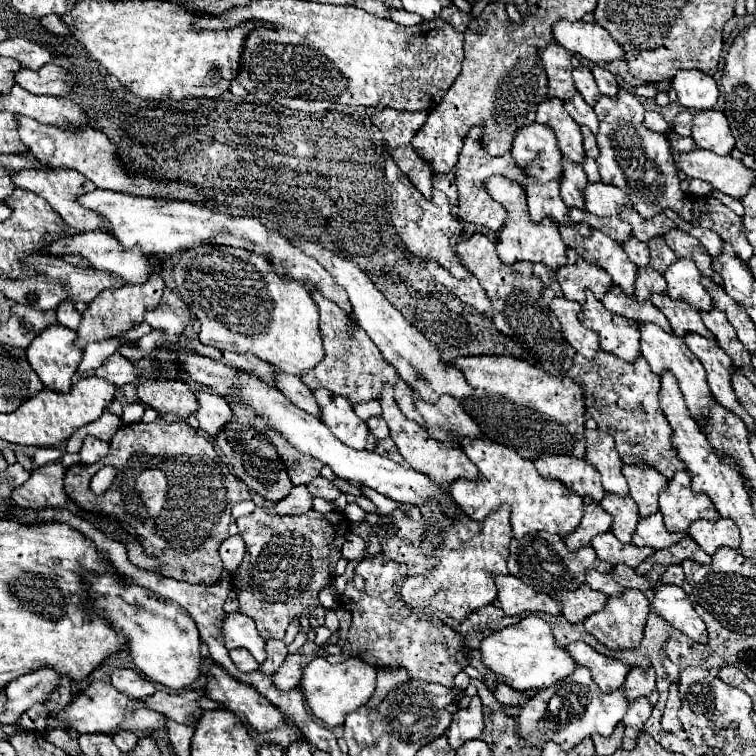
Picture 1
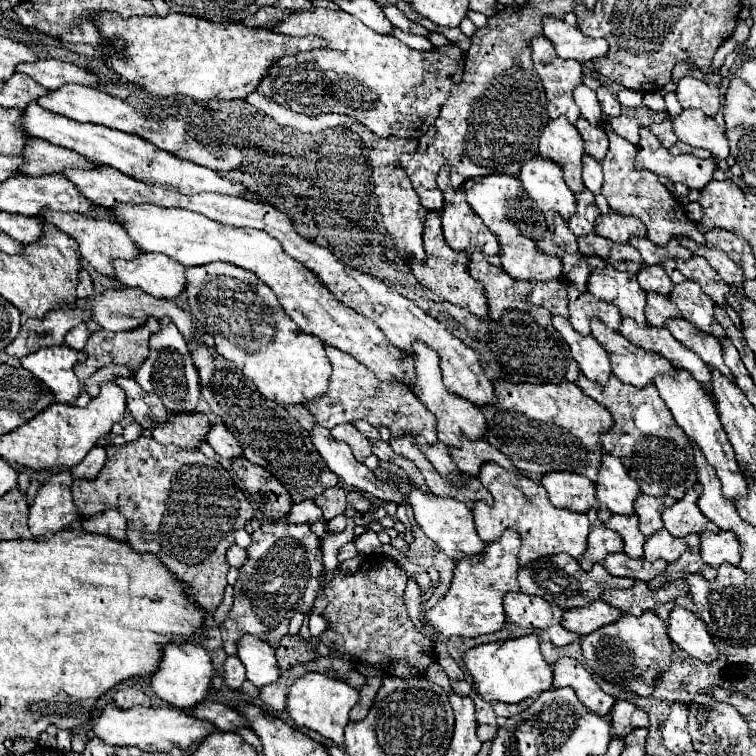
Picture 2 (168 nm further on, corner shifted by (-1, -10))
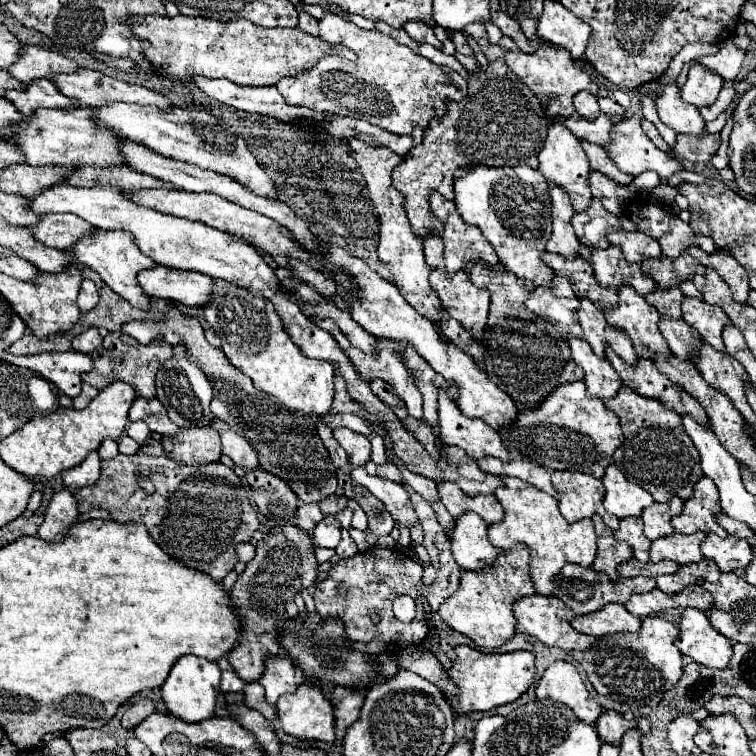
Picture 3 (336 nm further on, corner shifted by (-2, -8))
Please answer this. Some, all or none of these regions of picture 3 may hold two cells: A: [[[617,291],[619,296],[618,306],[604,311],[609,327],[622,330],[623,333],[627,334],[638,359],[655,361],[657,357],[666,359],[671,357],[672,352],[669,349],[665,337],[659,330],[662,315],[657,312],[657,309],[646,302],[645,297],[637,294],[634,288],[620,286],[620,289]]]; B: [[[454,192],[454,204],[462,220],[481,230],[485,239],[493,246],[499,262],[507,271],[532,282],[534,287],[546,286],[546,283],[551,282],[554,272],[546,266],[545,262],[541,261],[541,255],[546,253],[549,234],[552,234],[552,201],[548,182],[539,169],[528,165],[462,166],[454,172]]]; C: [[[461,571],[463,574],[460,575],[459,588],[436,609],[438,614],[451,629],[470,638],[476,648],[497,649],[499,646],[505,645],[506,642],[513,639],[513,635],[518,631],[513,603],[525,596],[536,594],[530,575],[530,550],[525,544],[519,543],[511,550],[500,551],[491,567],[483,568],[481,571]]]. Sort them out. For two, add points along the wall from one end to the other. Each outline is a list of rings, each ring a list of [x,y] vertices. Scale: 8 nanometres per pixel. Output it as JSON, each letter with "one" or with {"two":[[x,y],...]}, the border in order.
{"A":"one","B":"one","C":"one"}

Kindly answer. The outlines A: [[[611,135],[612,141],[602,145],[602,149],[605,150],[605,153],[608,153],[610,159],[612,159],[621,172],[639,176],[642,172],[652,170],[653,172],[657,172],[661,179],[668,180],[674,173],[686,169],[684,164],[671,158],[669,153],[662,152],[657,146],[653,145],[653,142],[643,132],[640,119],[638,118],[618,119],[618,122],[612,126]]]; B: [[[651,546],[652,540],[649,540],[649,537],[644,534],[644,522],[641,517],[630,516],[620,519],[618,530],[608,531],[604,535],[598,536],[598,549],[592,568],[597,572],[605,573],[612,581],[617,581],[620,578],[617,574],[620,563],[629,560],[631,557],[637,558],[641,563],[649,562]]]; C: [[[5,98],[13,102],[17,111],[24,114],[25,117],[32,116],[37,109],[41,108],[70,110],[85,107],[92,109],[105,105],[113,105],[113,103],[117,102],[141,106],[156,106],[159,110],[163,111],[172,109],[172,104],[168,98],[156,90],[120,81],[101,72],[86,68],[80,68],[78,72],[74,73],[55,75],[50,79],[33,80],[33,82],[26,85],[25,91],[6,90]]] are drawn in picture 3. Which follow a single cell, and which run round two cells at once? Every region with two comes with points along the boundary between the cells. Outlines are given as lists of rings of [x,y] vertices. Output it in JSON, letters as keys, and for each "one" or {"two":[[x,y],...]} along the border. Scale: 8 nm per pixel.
{"A":"one","B":{"two":[[611,532],[613,536],[623,540],[628,545],[633,556]]},"C":{"two":[[50,79],[64,95],[76,100],[80,106]]}}

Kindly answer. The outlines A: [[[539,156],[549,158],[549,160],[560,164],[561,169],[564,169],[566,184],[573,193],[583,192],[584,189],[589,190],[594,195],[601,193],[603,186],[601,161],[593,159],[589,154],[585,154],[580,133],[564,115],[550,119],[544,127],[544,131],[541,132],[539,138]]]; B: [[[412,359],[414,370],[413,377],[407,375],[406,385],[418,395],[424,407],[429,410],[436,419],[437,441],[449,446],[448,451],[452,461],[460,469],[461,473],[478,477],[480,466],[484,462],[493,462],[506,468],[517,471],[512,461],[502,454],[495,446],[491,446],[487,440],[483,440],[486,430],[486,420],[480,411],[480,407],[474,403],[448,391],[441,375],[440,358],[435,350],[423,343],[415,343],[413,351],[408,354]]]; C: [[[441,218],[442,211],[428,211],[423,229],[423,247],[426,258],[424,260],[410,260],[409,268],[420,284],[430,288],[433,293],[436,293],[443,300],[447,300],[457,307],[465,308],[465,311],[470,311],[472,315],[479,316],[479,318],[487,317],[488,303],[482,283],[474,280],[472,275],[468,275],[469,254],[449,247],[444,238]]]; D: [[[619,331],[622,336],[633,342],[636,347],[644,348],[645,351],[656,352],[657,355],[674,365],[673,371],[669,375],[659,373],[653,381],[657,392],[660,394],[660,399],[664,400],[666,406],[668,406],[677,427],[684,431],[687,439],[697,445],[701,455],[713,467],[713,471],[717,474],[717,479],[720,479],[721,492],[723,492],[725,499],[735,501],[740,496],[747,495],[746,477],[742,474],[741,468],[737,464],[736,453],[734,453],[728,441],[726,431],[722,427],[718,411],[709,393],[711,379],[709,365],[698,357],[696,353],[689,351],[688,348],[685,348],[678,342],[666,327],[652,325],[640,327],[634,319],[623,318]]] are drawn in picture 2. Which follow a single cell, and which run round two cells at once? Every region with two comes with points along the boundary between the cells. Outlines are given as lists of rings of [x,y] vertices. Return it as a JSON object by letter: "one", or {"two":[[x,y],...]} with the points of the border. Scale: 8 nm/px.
{"A":{"two":[[584,152],[581,163],[582,181],[585,188]]},"B":{"two":[[482,438],[464,436],[457,445],[449,447]]},"C":"one","D":{"two":[[674,366],[683,367],[687,370],[703,389],[708,392]]}}

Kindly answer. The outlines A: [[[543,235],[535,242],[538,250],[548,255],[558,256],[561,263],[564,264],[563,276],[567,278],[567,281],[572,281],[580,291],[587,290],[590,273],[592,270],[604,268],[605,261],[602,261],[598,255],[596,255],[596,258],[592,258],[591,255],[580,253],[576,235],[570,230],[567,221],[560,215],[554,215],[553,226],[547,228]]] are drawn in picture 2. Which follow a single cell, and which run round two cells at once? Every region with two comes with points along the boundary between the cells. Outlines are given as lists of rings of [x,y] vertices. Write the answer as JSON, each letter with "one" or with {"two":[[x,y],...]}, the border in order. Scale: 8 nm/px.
{"A":"one"}

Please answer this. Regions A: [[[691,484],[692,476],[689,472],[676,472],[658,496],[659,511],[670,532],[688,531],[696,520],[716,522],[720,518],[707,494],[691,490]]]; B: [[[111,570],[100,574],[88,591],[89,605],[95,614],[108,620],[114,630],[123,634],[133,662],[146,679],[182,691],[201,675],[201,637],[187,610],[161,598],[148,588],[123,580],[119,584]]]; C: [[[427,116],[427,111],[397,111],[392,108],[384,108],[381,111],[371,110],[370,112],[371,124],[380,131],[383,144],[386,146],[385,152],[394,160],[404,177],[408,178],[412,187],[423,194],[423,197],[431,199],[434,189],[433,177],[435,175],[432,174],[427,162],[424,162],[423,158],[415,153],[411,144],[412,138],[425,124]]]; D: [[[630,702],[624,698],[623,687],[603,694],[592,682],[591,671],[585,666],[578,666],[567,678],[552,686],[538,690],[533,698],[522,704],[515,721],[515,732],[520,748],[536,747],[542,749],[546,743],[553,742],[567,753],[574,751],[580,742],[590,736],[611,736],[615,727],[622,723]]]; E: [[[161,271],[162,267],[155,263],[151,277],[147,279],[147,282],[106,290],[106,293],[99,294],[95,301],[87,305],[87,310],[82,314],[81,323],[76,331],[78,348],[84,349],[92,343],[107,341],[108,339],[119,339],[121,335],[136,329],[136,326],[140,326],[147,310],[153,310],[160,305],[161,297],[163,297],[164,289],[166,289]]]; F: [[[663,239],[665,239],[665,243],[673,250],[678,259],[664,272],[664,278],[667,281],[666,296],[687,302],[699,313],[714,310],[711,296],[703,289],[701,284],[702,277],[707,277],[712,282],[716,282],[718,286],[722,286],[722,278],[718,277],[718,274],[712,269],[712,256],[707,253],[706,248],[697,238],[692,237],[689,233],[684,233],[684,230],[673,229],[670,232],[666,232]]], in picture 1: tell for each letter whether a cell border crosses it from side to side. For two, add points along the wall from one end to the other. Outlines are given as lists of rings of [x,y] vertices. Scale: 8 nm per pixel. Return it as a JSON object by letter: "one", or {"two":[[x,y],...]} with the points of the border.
{"A":"one","B":"one","C":"one","D":"one","E":"one","F":{"two":[[678,259],[683,257],[691,259],[702,276]]}}

